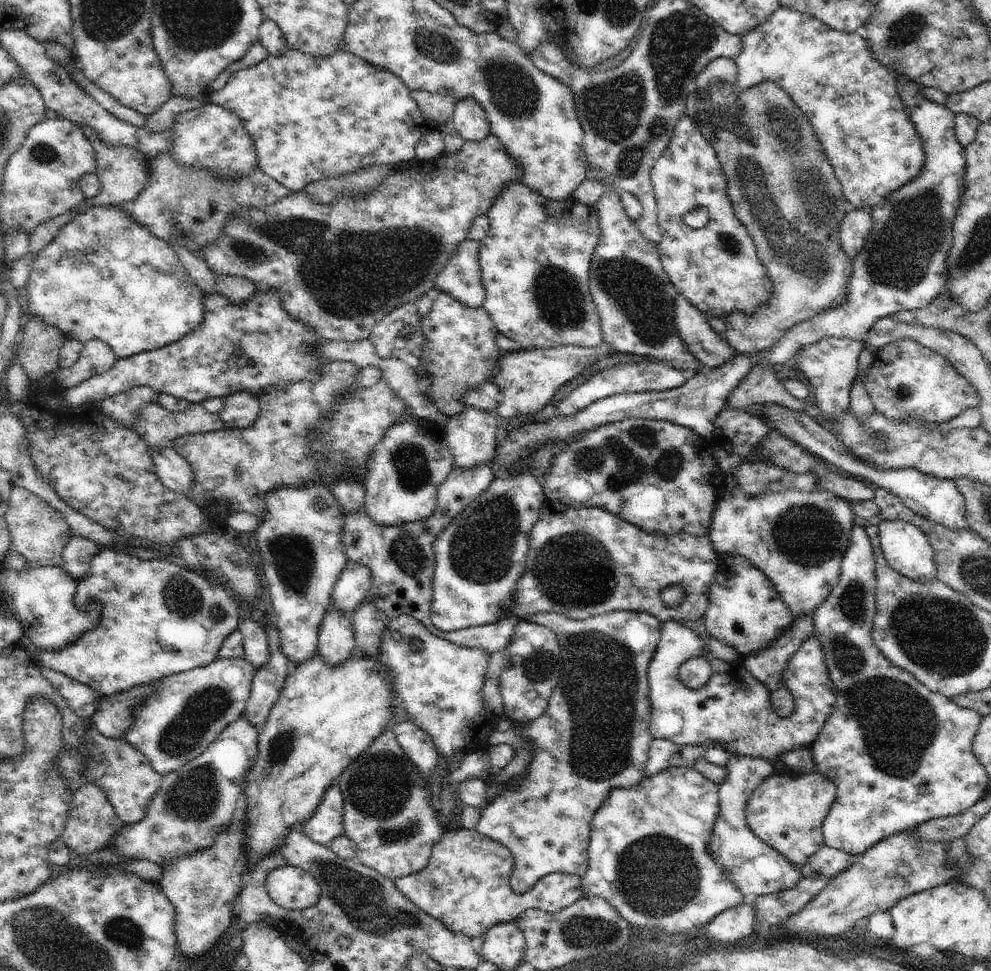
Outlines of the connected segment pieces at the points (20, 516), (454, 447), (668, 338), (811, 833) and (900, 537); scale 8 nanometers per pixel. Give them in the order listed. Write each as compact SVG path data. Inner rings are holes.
M14 486L7 500L5 521L12 538L12 546L31 568L60 567L62 553L71 539L71 528L63 514L53 509L42 497L22 486Z
M468 407L461 410L446 419L445 440L451 448L454 457L455 466L459 469L475 469L476 465L488 465L491 460L496 457L495 450L497 445L498 426L496 425L496 417L490 409L479 409L476 407Z
M614 188L606 191L594 208L599 216L601 237L591 260L589 291L599 314L603 342L616 353L626 353L631 358L636 358L640 354L658 363L670 365L684 372L685 377L706 372L707 369L689 352L688 347L682 345L681 336L673 328L673 305L678 292L662 266L659 248L652 241L648 242L640 232L637 221L633 221L625 213L621 203L621 192Z
M790 770L786 773L772 773L754 792L750 795L745 806L746 824L752 832L767 842L774 850L785 856L796 870L800 870L806 860L810 858L823 842L823 820L826 818L832 803L836 800L838 786L822 773L815 771L811 774L803 774Z
M900 521L877 522L880 546L888 566L917 583L930 583L936 578L933 548L927 536L913 524Z

